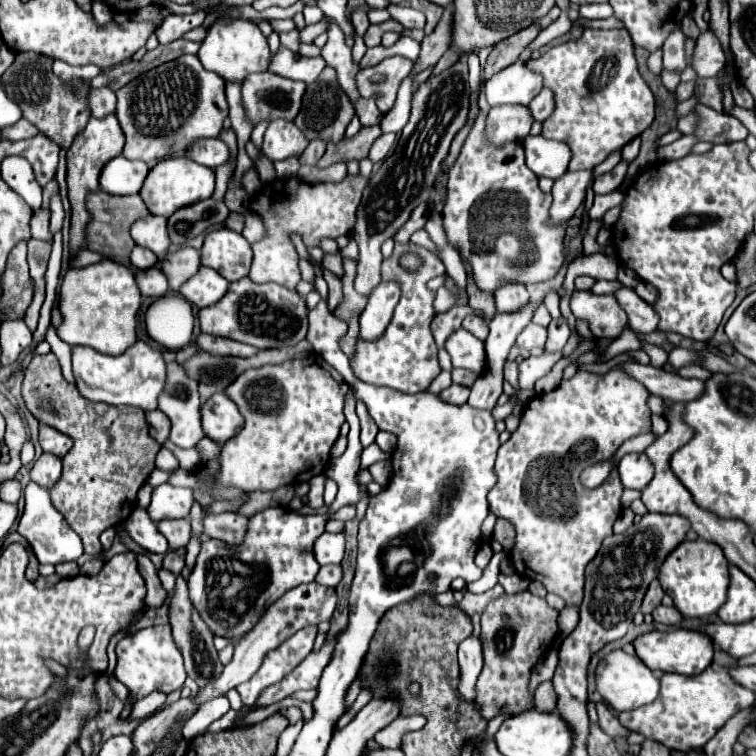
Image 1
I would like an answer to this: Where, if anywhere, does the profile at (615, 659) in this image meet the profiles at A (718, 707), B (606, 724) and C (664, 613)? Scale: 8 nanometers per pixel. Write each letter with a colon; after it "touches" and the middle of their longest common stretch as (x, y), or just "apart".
A: touches (645, 704)
B: touches (609, 706)
C: apart

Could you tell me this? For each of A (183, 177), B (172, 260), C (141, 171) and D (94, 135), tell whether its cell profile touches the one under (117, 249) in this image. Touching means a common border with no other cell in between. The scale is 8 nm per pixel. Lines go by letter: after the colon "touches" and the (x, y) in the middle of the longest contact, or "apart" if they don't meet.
A: touches (144, 203)
B: apart
C: touches (117, 194)
D: touches (89, 215)

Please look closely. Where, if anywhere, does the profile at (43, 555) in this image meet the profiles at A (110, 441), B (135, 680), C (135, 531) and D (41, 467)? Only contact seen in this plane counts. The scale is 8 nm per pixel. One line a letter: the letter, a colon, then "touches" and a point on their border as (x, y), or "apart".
A: touches (66, 521)
B: apart
C: apart
D: touches (39, 485)

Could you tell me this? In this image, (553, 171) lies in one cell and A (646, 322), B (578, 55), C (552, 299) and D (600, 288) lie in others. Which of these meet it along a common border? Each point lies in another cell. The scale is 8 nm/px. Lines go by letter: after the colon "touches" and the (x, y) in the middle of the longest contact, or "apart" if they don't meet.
A: apart
B: touches (565, 144)
C: apart
D: apart

